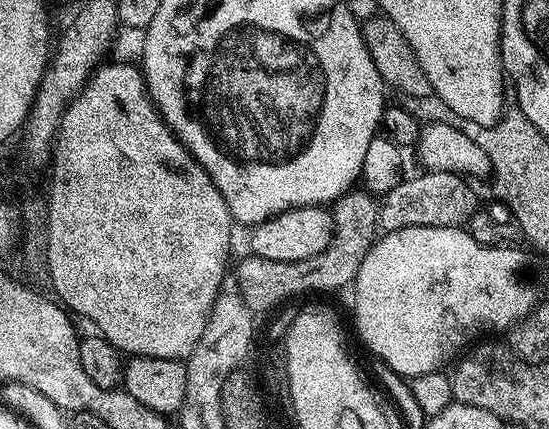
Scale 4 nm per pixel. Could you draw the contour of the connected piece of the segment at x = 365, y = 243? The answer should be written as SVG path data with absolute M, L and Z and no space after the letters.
M366 191L345 193L334 202L333 216L335 233L331 236L329 247L321 255L289 263L247 255L236 269L234 266L233 277L235 273L235 281L239 284L235 284L237 292L247 308L256 314L263 313L266 309L274 310L282 306L288 299L295 299L291 297L298 293L327 293L330 289L350 286L354 282L365 255L377 240L379 207L376 198Z

